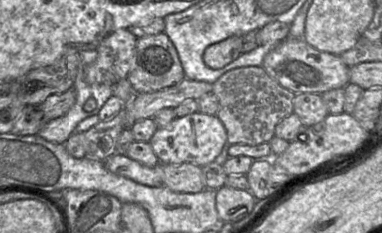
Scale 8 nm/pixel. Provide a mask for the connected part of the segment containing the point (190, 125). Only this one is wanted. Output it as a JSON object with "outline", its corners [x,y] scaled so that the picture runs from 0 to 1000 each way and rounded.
{"outline":[[[510,481],[458,506],[437,545],[414,549],[390,605],[419,704],[500,700],[521,717],[563,691],[594,614],[589,541],[565,494]]]}

